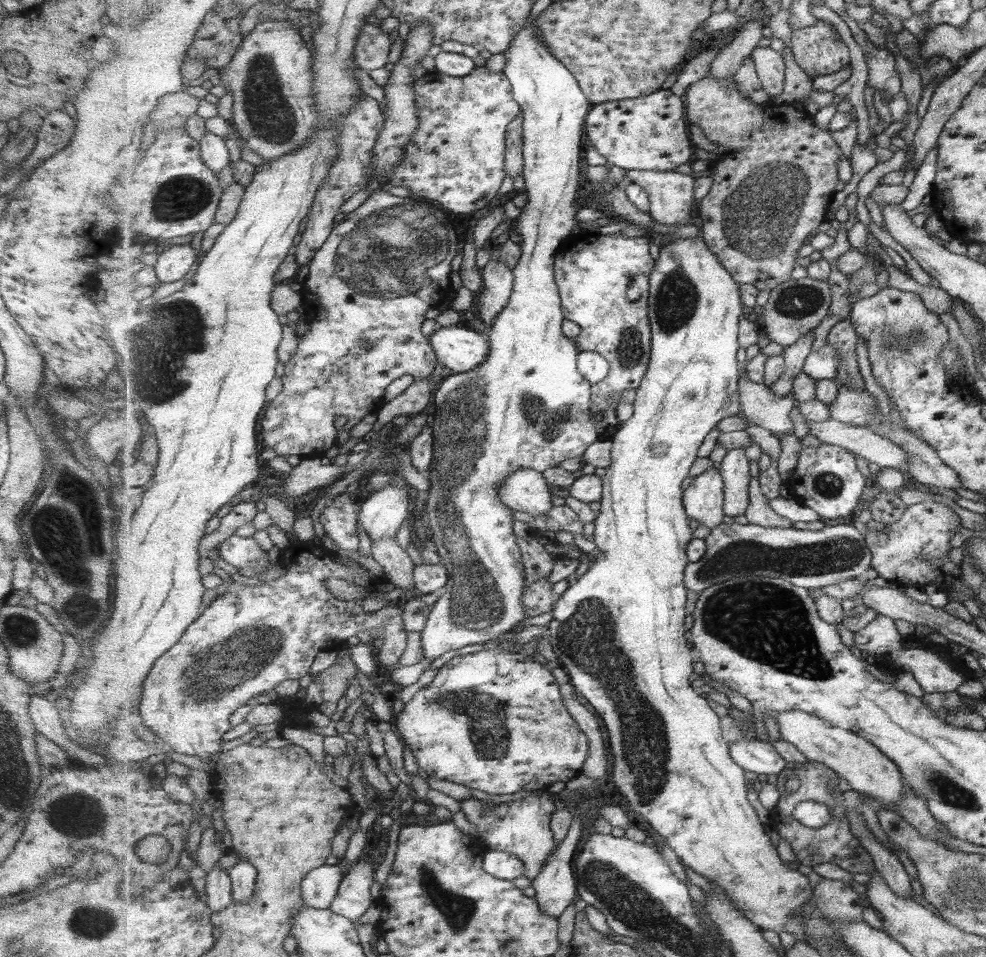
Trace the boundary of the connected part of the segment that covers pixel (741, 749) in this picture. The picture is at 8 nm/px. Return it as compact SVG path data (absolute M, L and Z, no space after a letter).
M739 739L730 746L731 758L743 769L757 774L778 774L787 762L773 744L759 739Z

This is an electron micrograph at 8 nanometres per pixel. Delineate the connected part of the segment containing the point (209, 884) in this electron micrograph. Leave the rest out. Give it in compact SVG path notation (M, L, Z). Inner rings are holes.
M217 864L207 872L205 890L207 904L213 913L225 910L234 901L232 878L227 870L219 868Z

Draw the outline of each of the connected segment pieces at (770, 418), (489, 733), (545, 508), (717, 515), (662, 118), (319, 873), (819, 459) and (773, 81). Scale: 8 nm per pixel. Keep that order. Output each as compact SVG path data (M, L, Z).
M748 371L740 377L740 402L744 416L755 424L768 428L781 438L793 431L791 412L795 408L796 395L777 396L767 384L753 382Z
M482 649L476 653L461 654L447 661L437 672L435 678L424 688L419 690L408 701L403 710L393 716L393 723L406 746L411 749L418 766L428 775L441 780L448 780L466 787L476 788L489 794L515 794L521 790L552 790L556 785L566 784L572 778L577 778L582 773L590 757L590 738L583 732L574 715L567 710L562 689L557 678L551 674L551 668L546 664L540 664L525 654L513 653L501 649Z
M519 469L514 473L507 475L507 480L499 486L499 495L502 496L503 502L511 510L519 510L519 512L527 512L531 516L547 516L551 514L553 507L553 498L551 490L549 490L550 483L542 472L533 469Z
M714 466L714 469L709 469L697 475L697 477L692 479L690 486L684 490L684 504L687 515L691 516L693 521L697 521L701 526L703 525L710 530L723 525L726 515L724 511L726 498L724 491L725 484L720 467Z
M661 89L653 94L648 94L647 96L642 96L639 98L630 98L627 100L618 100L611 101L608 103L598 104L592 107L591 112L587 115L587 137L588 144L592 145L599 154L601 154L606 160L608 164L613 164L615 166L623 167L627 170L662 170L662 171L670 171L675 170L677 166L681 166L681 164L685 164L685 162L689 162L689 158L693 156L694 144L690 140L690 133L688 129L689 120L685 120L685 104L683 104L683 100L681 100L680 96L673 95L670 89Z
M323 865L309 872L302 882L302 895L306 905L329 909L343 879L341 868L336 865Z
M827 443L818 447L803 447L795 472L787 481L795 492L795 500L815 510L823 519L851 516L867 486L865 474L857 468L855 453Z
M759 46L750 57L755 62L759 80L771 99L779 96L786 80L786 61L783 54L770 46Z

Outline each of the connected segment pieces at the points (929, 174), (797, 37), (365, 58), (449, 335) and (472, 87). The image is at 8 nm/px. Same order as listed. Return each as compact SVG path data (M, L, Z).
M939 143L937 148L933 148L923 160L923 164L916 170L914 180L910 185L910 193L902 202L903 208L907 212L915 210L927 200L934 190L936 176L938 175Z
M819 20L815 26L794 32L791 50L796 56L795 62L812 79L835 74L851 62L849 46L827 20Z
M367 24L361 30L358 46L354 50L354 60L358 68L376 70L389 64L391 54L391 36L373 24Z
M462 321L441 327L430 336L438 360L446 373L469 373L489 354L490 342L486 333L479 333Z
M481 66L475 70L473 74L463 78L455 78L449 74L438 72L437 70L426 73L423 77L416 80L414 89L419 109L419 128L413 140L409 142L409 145L403 147L405 148L404 159L400 162L400 165L394 169L391 180L393 186L408 187L412 191L410 196L436 202L437 205L455 214L471 214L471 212L475 212L475 210L481 210L481 208L489 206L491 200L495 200L495 198L500 196L499 190L501 190L501 186L503 186L503 178L507 178L508 175L506 171L506 138L510 122L522 116L522 106L518 103L518 99L514 97L514 90L512 89L511 82L507 80L507 76L504 72L491 74L489 68Z

